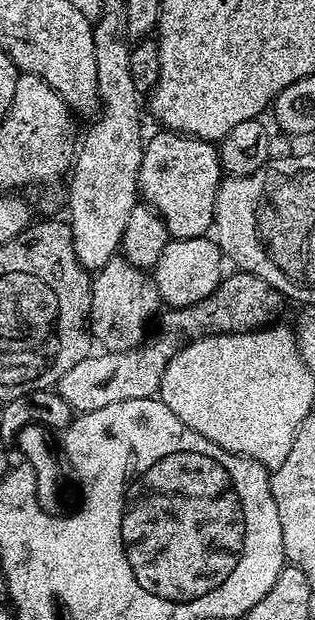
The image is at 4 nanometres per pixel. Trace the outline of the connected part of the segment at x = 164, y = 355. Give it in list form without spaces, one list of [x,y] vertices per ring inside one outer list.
[[[233,272],[230,278],[229,275],[222,277],[211,296],[190,306],[162,309],[155,318],[158,334],[154,338],[146,337],[132,350],[93,352],[79,360],[75,368],[63,372],[55,392],[73,412],[107,408],[107,404],[119,404],[123,400],[158,397],[167,364],[188,342],[206,334],[243,334],[247,330],[262,329],[276,319],[273,317],[280,312],[281,302],[282,294],[271,288],[267,280],[259,280],[254,274]]]

